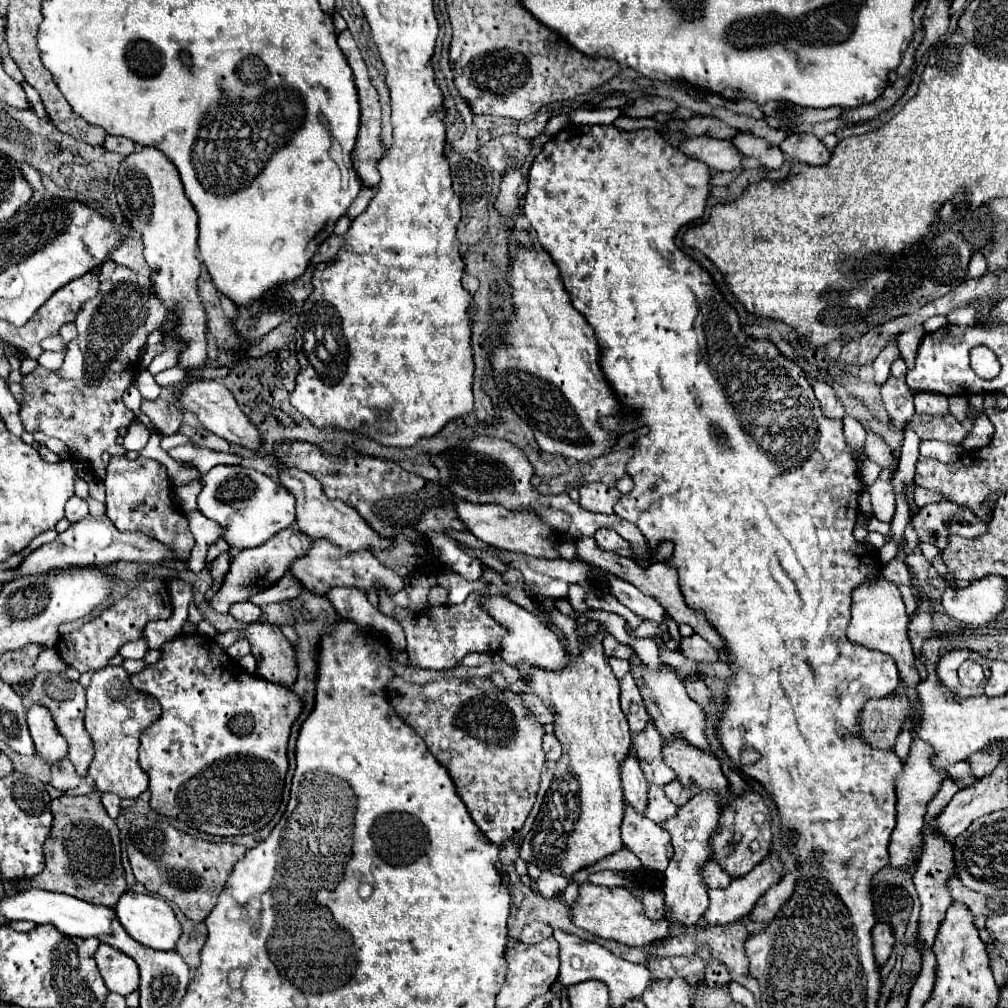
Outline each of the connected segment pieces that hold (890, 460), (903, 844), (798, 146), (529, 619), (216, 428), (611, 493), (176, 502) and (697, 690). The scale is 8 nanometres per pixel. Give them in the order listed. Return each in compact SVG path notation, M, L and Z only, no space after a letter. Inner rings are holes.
M871 432L867 434L867 454L869 454L869 458L871 458L875 464L879 464L881 468L891 470L891 474L897 472L897 462L895 462L895 458L893 458L891 450L887 448L887 444L885 444L879 436L875 436L875 434L871 434Z
M915 738L911 744L911 752L903 764L903 774L897 780L897 826L893 830L891 844L889 844L889 864L893 868L903 866L903 864L913 864L919 858L919 854L921 854L919 834L925 826L923 814L925 814L927 802L935 796L941 782L947 778L945 772L935 770L929 764L929 756L931 756L931 746L927 742Z
M791 134L779 148L785 156L811 166L823 166L831 160L831 152L815 134Z
M487 596L481 600L481 606L499 622L507 628L507 636L501 640L501 650L499 656L503 662L515 666L515 664L529 664L537 666L541 670L563 670L569 662L569 654L559 640L557 632L547 628L535 614L527 612L525 608L517 606L515 602L503 598L503 596Z
M197 380L187 384L183 390L183 396L179 398L179 404L191 412L195 412L199 416L199 422L213 434L225 438L227 442L245 446L253 452L259 452L261 448L261 432L255 428L255 424L251 424L247 420L247 416L243 416L239 404L235 402L233 394L217 380Z
M585 484L579 488L579 506L589 512L613 514L613 506L619 502L621 492L607 484Z
M193 480L185 486L175 486L173 492L171 492L171 502L173 506L183 512L183 514L189 514L197 508L195 500L197 500L197 494L201 492L201 482L199 480Z
M689 678L689 680L685 682L685 688L687 688L689 696L691 696L703 710L707 710L707 702L713 702L711 696L709 696L709 692L707 692L707 686L705 686L703 682L699 682L699 680L695 680L695 678Z

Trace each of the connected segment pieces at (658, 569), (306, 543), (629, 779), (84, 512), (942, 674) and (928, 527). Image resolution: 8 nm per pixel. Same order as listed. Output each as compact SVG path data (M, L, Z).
M579 538L579 540L577 540L577 554L579 554L579 558L585 560L587 564L595 564L595 566L607 570L609 574L619 576L621 580L627 580L629 584L635 584L635 588L639 588L643 594L653 596L655 600L659 600L661 606L665 608L665 612L667 612L675 622L679 622L679 624L689 624L699 636L703 636L707 642L711 642L713 648L721 650L723 654L729 654L729 652L727 652L727 646L723 644L723 638L715 632L715 628L713 628L711 622L707 620L705 612L693 610L693 608L689 608L689 606L685 604L685 598L683 598L681 588L679 588L677 570L675 570L673 566L669 566L669 564L665 564L665 562L657 562L657 564L651 564L649 568L643 568L643 566L639 566L637 562L633 562L631 558L623 558L623 556L617 556L617 554L613 554L613 552L603 552L603 550L599 550L599 548L595 546L595 540L593 540L593 538Z
M291 526L291 528L285 528L283 532L279 532L279 536L273 536L271 540L267 540L267 544L261 544L259 548L247 548L247 550L235 554L231 558L229 572L225 574L223 586L209 600L209 606L215 612L225 614L231 604L245 602L253 592L269 588L271 584L275 584L287 572L287 568L291 566L291 562L297 556L303 556L309 550L309 546L311 546L311 538L303 536L303 532L299 532L295 526Z
M629 756L621 764L621 776L623 776L623 792L625 800L630 803L639 813L644 814L647 807L647 794L649 786L641 772L637 758Z
M71 496L67 500L67 506L65 506L65 518L73 524L73 522L79 522L83 520L85 516L89 516L89 508L87 508L87 502L79 496Z
M953 650L953 652L945 652L939 662L937 662L937 676L939 676L939 682L949 688L951 692L959 694L963 688L959 684L959 678L957 678L957 668L961 666L961 662L965 662L967 658L971 658L973 654L969 650Z
M991 494L991 498L985 500L985 506L989 508L985 520L979 518L975 512L971 512L971 508L963 508L949 500L929 504L921 508L917 516L913 516L913 526L921 542L933 544L939 550L943 550L947 546L949 536L953 534L963 538L983 536L983 532L987 532L989 522L993 518L995 502L997 502L997 494Z

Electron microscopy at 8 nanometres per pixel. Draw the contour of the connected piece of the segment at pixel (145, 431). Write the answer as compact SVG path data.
M129 424L127 434L125 434L125 442L123 448L125 450L133 450L133 452L141 452L145 448L149 440L149 428L145 424Z

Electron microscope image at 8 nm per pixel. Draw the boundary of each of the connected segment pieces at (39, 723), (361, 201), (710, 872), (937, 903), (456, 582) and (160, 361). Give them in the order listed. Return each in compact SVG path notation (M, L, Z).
M33 704L27 710L27 724L35 744L35 752L49 766L59 764L67 756L67 740L55 728L55 722L47 708Z
M367 187L361 188L357 198L347 210L345 216L349 216L349 218L351 219L356 218L358 215L366 210L373 196L374 191L372 189Z
M715 860L707 862L703 868L703 880L709 888L727 888L731 878L727 876L727 872L723 872L723 868L719 868L719 864L715 864Z
M927 834L923 854L921 854L921 858L917 862L917 870L913 874L915 890L919 892L919 900L921 900L921 916L919 916L919 928L917 928L917 940L919 940L921 952L927 946L933 946L939 924L943 922L943 916L945 916L947 908L951 906L951 896L947 890L947 876L951 872L953 872L953 848L951 848L951 844L945 842L943 838L939 840L939 836Z
M445 572L437 575L437 584L448 592L448 605L460 604L473 591L481 591L489 586L489 582L479 578L470 582L455 572Z
M169 342L169 344L165 346L163 354L155 356L155 360L149 364L149 368L147 368L147 370L155 376L156 374L159 374L159 372L163 372L165 368L173 368L173 366L177 364L179 350L181 350L181 346L179 346L177 342Z

